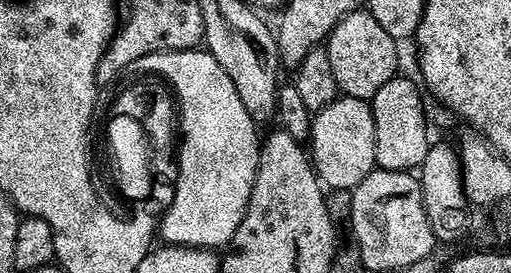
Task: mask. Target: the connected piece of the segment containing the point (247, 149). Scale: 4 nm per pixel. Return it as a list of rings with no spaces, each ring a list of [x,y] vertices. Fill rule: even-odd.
[[[196,47],[175,52],[149,52],[138,60],[136,68],[137,71],[155,72],[171,84],[166,83],[176,97],[176,108],[180,113],[182,149],[178,152],[178,185],[174,188],[174,201],[170,206],[168,204],[161,218],[160,230],[166,239],[163,241],[167,245],[183,248],[221,249],[233,240],[250,205],[252,186],[258,173],[259,125],[249,116],[236,92],[236,86],[210,51]]]

